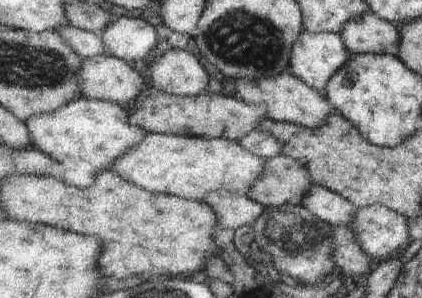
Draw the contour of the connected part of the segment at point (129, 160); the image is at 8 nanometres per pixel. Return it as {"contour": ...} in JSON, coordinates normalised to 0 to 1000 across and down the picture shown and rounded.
{"contour":[[[351,443],[327,490],[289,520],[258,570],[348,641],[479,674],[488,648],[509,638],[583,651],[630,587],[628,537],[557,470]]]}

